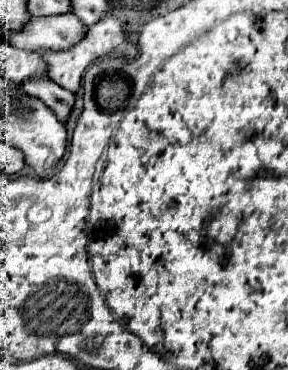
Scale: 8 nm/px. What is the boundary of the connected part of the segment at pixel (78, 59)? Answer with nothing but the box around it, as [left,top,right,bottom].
[42,16,136,94]

